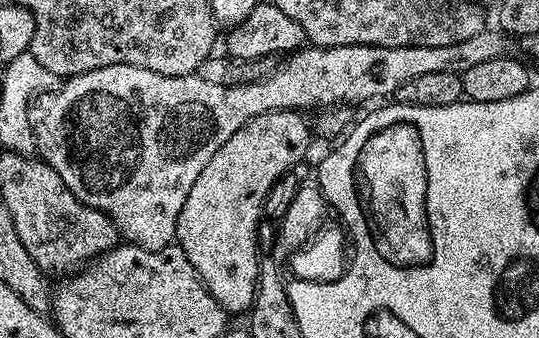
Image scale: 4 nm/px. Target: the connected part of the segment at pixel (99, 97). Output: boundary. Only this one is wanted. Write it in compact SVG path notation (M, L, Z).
M487 27L484 31L480 31L480 35L471 35L469 39L463 39L460 43L448 43L448 47L315 45L313 47L303 47L289 54L289 57L283 60L286 62L283 65L281 62L269 77L256 83L241 85L240 87L219 87L216 83L208 83L208 79L200 79L197 75L188 77L160 75L156 71L148 71L144 67L136 67L135 65L100 67L96 71L88 71L75 77L65 78L56 92L48 93L41 98L30 110L30 126L34 132L37 156L41 160L47 161L56 171L56 175L60 175L60 179L64 179L68 191L72 191L72 195L76 195L76 199L80 199L88 207L96 207L102 213L108 214L114 220L115 225L118 226L119 234L127 242L143 245L146 249L163 249L175 244L176 223L178 222L180 211L184 211L184 199L188 199L188 191L192 191L192 183L196 183L200 171L204 171L204 167L208 167L208 159L212 159L212 155L216 155L216 151L220 151L220 147L224 147L224 143L228 143L228 139L232 139L232 135L236 135L236 131L240 131L240 127L244 127L244 123L248 123L265 113L275 113L281 109L293 109L295 111L314 109L313 111L321 111L331 107L355 107L354 105L360 104L361 101L374 101L377 97L388 96L389 93L390 96L397 94L398 89L404 87L404 83L417 79L419 75L428 75L428 71L448 71L449 73L460 75L464 71L468 71L468 67L476 67L479 63L485 63L488 59L505 57L511 52L510 44L512 44L512 41L507 34L497 28Z

